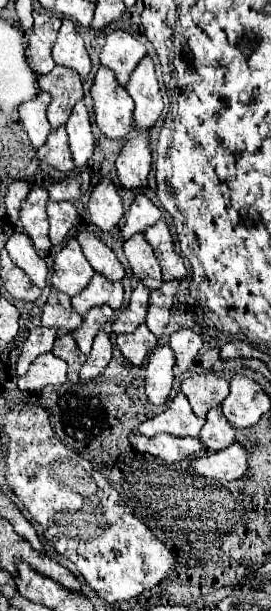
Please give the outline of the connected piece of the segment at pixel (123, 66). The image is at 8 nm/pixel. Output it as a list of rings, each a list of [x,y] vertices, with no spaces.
[[[117,29],[107,35],[105,47],[101,51],[101,65],[111,69],[115,73],[115,79],[119,85],[127,85],[133,69],[145,57],[145,45],[135,39],[131,33]]]

